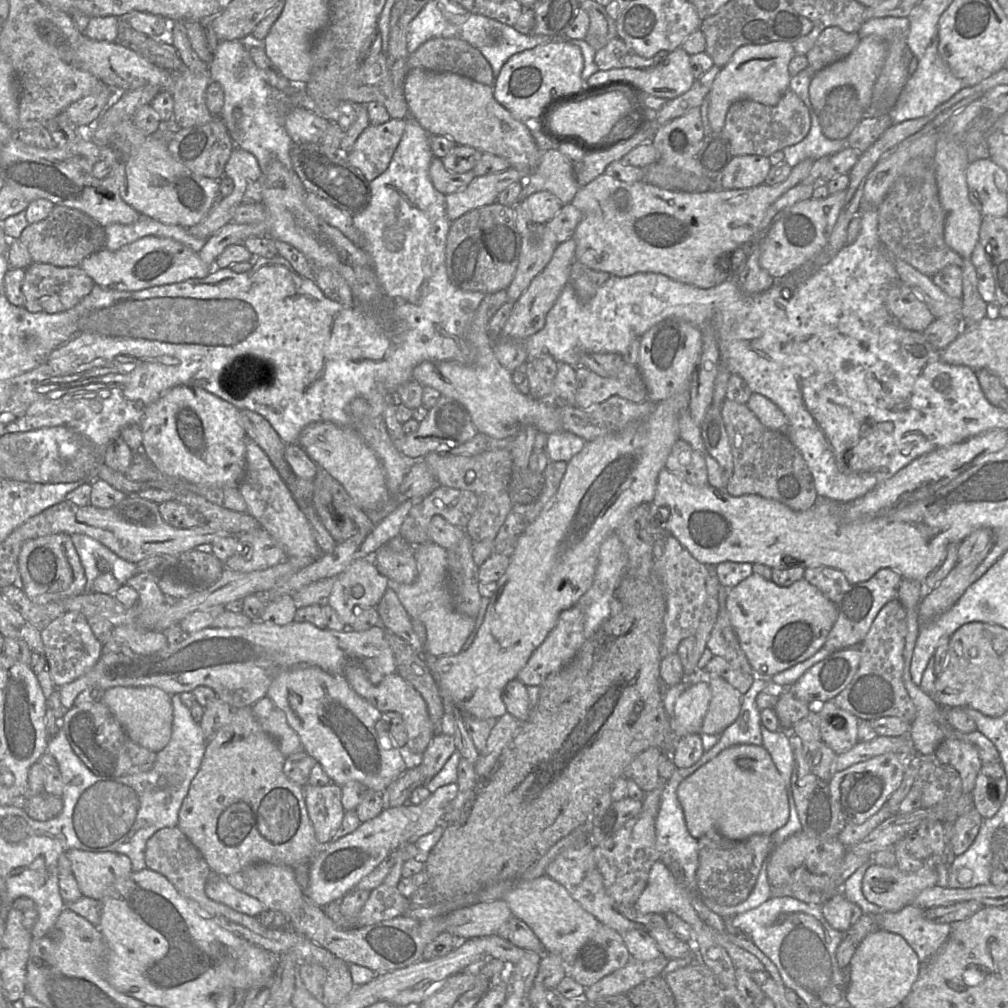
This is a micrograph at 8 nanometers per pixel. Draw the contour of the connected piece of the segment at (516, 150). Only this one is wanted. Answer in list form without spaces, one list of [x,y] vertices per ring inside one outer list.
[[[416,68],[405,77],[404,96],[410,116],[431,136],[446,136],[457,145],[470,146],[482,153],[503,157],[510,167],[526,174],[538,166],[542,152],[530,128],[496,101],[493,86],[455,73]]]

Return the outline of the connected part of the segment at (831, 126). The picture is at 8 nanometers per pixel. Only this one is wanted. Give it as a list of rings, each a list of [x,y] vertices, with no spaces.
[[[850,86],[833,90],[819,112],[822,132],[831,140],[846,140],[865,116],[866,111],[860,106],[856,92]]]

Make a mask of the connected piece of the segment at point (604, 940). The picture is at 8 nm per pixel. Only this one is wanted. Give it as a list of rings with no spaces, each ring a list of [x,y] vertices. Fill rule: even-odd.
[[[601,924],[581,946],[571,976],[585,988],[624,967],[631,958],[623,936]]]

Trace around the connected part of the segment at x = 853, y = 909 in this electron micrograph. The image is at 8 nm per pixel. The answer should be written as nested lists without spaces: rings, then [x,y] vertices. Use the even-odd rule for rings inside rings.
[[[838,893],[821,906],[821,912],[829,925],[845,933],[863,915],[862,909]]]

